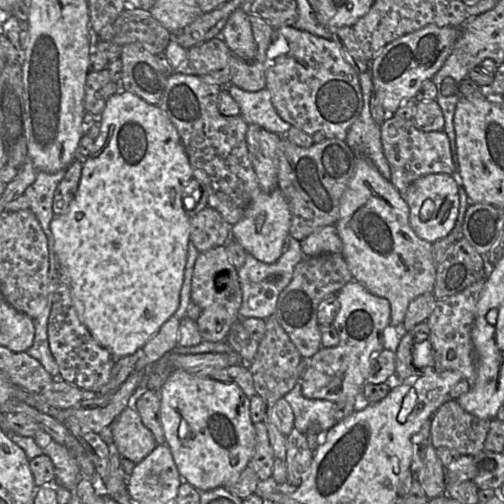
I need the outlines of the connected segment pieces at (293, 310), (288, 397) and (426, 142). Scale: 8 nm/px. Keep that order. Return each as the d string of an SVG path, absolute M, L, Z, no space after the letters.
M341 253L304 256L295 266L291 282L278 297L275 315L303 359L311 358L322 347L320 324L317 320L319 303L329 295L337 294L352 280L352 274Z
M302 379L283 397L294 413L294 428L306 434L312 424L317 424L323 433L336 423L335 403L325 399L308 399L302 394Z
M385 111L385 120L380 125L383 152L390 167L391 183L404 196L408 187L418 178L435 173L454 174L450 142L444 130L422 131L413 120L405 120Z

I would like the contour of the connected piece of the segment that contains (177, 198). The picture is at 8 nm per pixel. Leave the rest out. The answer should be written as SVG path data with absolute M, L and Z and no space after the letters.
M122 89L109 97L101 114L100 133L94 141L91 154L83 159L77 193L65 214L54 215L50 222L50 230L54 235L56 258L63 271L64 281L71 288L79 319L96 342L108 349L117 359L133 355L142 349L179 307L190 241L190 217L183 208L182 192L192 178L193 170L179 133L158 105L149 104L137 95Z

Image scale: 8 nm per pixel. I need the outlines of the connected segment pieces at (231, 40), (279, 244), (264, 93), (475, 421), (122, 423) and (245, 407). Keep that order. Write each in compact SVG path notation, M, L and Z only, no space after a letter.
M247 6L235 10L221 31L221 37L234 55L246 61L253 61L257 45L253 37Z
M279 188L272 192L260 192L245 209L243 217L231 226L231 239L238 242L246 251L257 260L272 264L283 254L283 246L290 234L291 212L288 202Z
M233 84L226 88L238 103L240 115L247 124L257 124L269 132L287 135L292 125L279 116L266 87L256 92L245 91Z
M450 398L435 412L431 418L430 443L437 449L447 447L455 449L460 455L474 456L484 450L490 422L492 419L481 419L465 411L457 399Z
M127 406L110 426L119 453L134 464L140 463L158 445L134 406Z
M175 370L160 390L161 424L181 478L200 492L235 482L255 448L250 398L241 388L211 377Z

